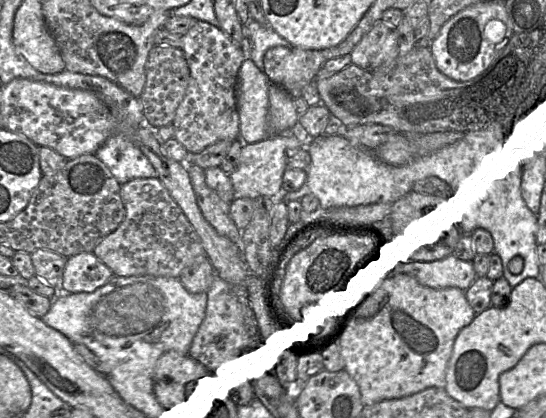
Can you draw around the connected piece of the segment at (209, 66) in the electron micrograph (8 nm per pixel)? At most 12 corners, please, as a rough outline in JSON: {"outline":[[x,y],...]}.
{"outline":[[197,20],[182,36],[190,70],[172,122],[190,155],[239,140],[244,49]]}

